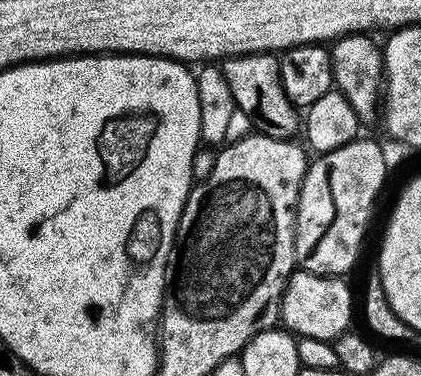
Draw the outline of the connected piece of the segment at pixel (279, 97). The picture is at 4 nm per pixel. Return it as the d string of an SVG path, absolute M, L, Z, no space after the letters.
M273 53L255 55L235 55L223 63L226 85L237 102L238 112L258 123L260 130L276 139L292 140L293 134L300 132L303 119L298 108L294 107L279 77L279 59Z

